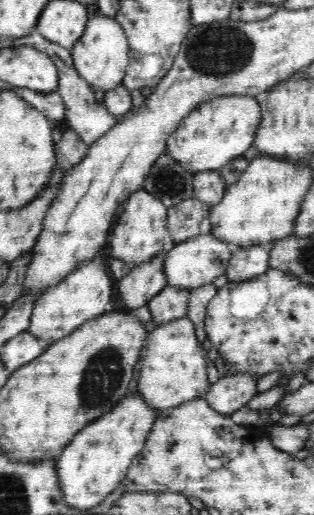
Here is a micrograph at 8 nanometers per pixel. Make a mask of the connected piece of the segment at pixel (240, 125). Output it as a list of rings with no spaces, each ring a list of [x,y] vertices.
[[[248,96],[219,97],[200,104],[190,115],[182,119],[176,130],[167,138],[167,153],[180,166],[188,169],[192,174],[198,171],[218,171],[232,159],[242,156],[252,146],[260,121],[261,104],[258,98]]]

